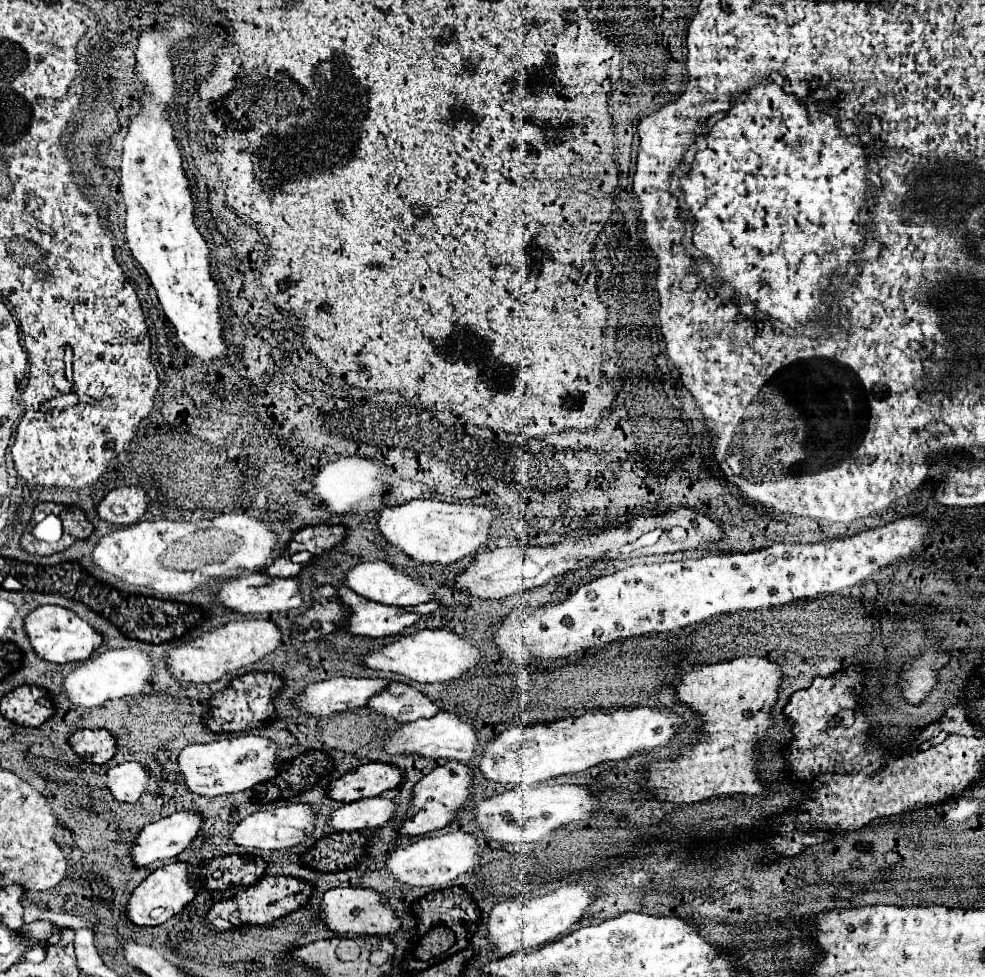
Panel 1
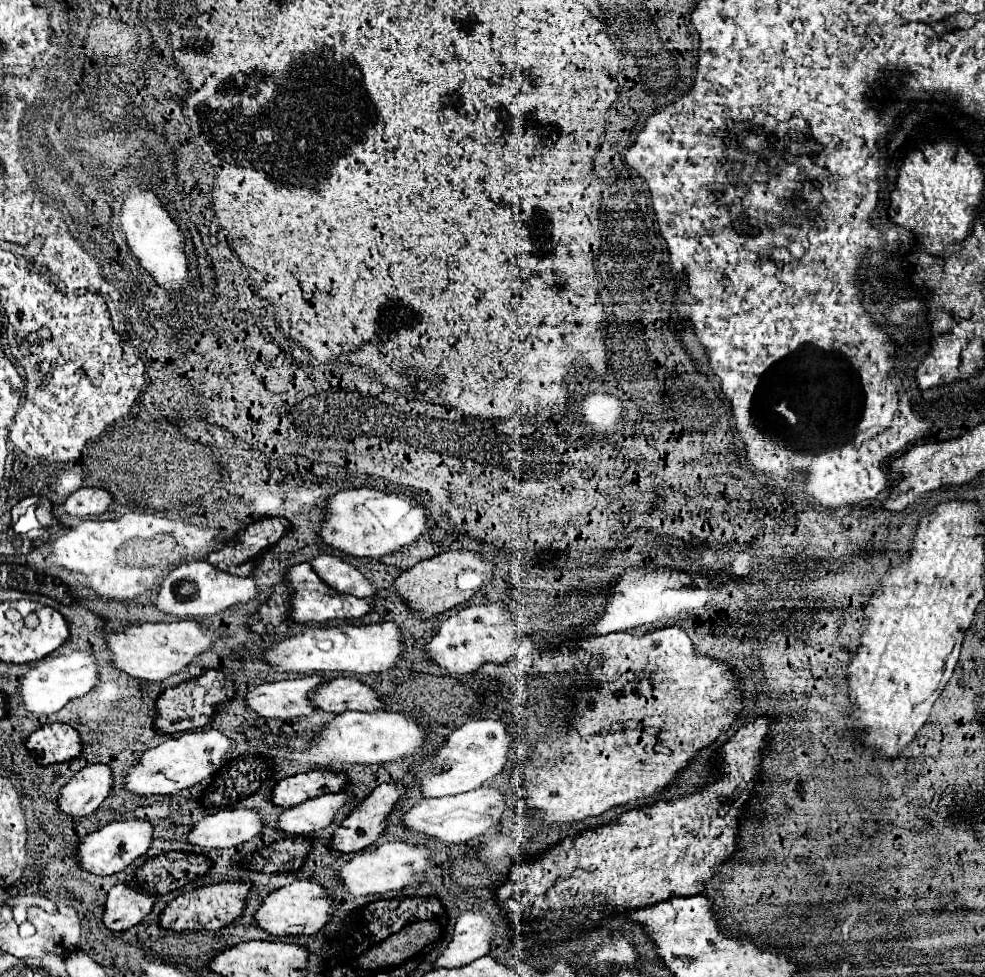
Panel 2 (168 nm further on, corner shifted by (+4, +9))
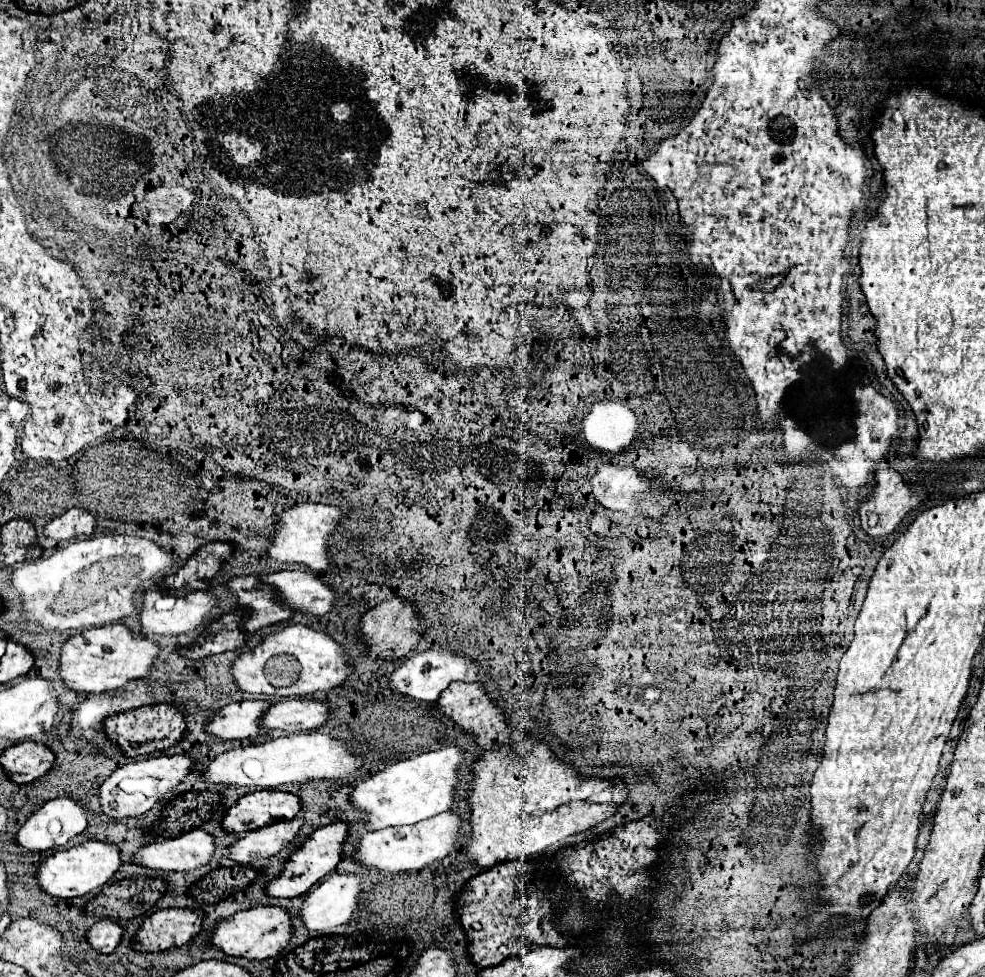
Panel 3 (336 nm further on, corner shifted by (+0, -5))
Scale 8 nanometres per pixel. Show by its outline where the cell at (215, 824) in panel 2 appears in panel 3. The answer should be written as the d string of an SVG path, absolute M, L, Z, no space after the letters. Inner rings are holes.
M193 829L179 837L145 845L141 851L135 851L131 863L161 871L191 871L207 865L213 851L213 837L203 829Z

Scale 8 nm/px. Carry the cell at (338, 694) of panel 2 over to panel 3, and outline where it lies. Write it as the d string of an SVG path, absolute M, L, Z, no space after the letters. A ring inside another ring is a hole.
M285 699L273 703L261 717L259 725L267 731L279 729L289 733L311 731L325 723L329 717L329 707L321 701L307 701L307 699Z

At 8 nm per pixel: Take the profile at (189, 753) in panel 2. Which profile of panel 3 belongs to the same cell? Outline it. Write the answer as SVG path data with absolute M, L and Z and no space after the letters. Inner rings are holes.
M159 755L149 759L139 759L115 769L99 787L99 803L101 811L107 817L123 819L123 817L137 817L157 805L175 785L179 785L191 771L195 761L187 755Z

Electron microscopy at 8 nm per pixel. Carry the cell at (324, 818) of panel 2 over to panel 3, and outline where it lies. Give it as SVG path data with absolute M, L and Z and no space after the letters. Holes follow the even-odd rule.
M293 819L247 831L243 833L241 839L229 845L225 857L237 865L253 865L267 861L297 837L301 825L303 825L301 819Z

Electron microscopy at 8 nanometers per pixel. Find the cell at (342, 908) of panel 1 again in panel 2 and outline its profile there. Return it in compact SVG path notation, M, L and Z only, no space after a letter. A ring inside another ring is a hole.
M295 881L267 895L263 905L255 913L255 921L271 935L313 935L321 931L335 913L335 899L325 885L313 881Z

